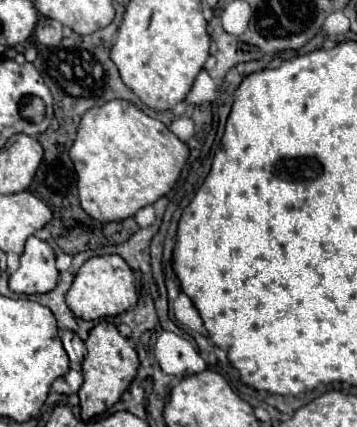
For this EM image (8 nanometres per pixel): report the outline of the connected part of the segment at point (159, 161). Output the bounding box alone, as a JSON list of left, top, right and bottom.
[69,99,189,221]

